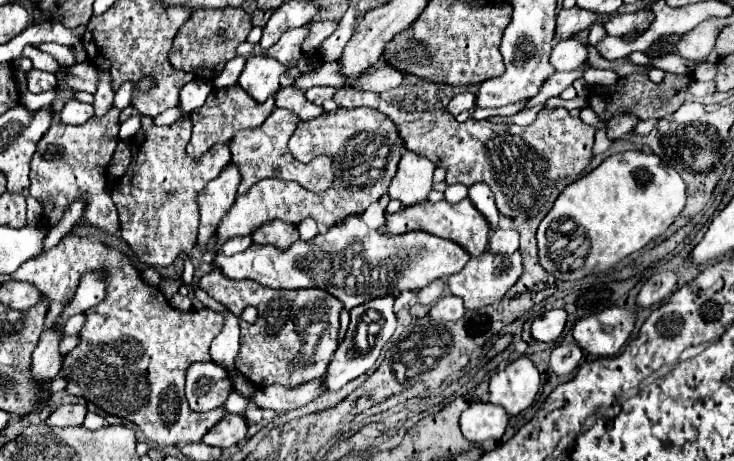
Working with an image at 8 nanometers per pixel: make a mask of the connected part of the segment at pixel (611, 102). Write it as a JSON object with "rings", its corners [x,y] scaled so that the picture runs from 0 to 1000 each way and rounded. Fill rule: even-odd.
{"rings":[[[907,156],[905,174],[899,182],[886,178],[886,169],[880,161],[858,161],[858,165],[845,169],[842,182],[837,187],[837,195],[828,195],[828,187],[807,187],[804,208],[801,208],[801,234],[807,234],[820,265],[828,265],[845,247],[861,247],[869,260],[886,260],[886,256],[899,260],[910,247],[918,247],[935,221],[935,208],[937,208],[935,187],[940,178],[946,178],[943,161]]]}

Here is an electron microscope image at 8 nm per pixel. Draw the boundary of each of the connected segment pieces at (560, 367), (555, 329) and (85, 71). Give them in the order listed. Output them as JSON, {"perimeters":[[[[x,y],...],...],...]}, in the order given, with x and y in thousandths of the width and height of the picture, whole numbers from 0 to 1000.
{"perimeters":[[[[760,746],[752,759],[752,781],[749,781],[749,798],[752,807],[757,807],[760,816],[777,816],[782,811],[782,803],[790,790],[790,772],[793,772],[793,755],[790,751],[771,751],[771,746]]],[[[747,672],[725,698],[725,729],[736,742],[755,742],[771,707],[774,681],[768,672]]],[[[114,134],[105,139],[105,143],[95,143],[95,148],[79,148],[74,156],[79,169],[87,165],[84,182],[95,182],[98,195],[114,195],[114,200],[128,200],[134,184],[134,163],[131,150],[124,134]]]]}

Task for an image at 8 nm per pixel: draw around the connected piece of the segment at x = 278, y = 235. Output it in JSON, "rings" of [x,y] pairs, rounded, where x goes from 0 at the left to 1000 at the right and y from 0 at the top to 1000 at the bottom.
{"rings":[[[381,477],[362,482],[343,508],[343,521],[346,521],[349,529],[362,529],[362,525],[368,525],[368,529],[381,534],[381,538],[395,534],[401,521],[406,521],[407,516],[403,488],[392,488]]]}

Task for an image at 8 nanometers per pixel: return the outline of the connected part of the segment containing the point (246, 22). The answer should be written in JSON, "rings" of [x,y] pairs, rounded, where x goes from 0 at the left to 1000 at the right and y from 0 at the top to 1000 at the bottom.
{"rings":[[[302,17],[302,22],[272,22],[262,26],[256,48],[243,65],[237,100],[232,108],[232,139],[243,152],[270,161],[270,169],[292,174],[305,139],[322,126],[322,104],[335,91],[343,65],[341,35],[330,17]]]}

